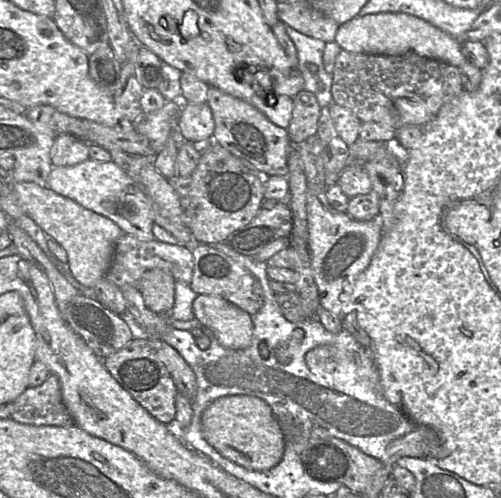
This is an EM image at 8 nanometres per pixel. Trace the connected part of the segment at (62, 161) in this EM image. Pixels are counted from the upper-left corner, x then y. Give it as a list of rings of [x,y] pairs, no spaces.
[[[60,134],[51,148],[53,166],[74,166],[89,159],[88,144],[72,134]]]

